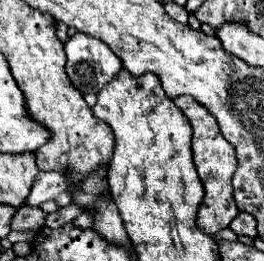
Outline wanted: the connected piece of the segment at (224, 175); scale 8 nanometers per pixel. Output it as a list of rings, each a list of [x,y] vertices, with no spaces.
[[[176,97],[174,103],[188,117],[188,121],[194,129],[194,139],[192,139],[194,165],[196,165],[200,181],[206,189],[204,201],[198,209],[198,225],[204,233],[216,235],[220,229],[228,227],[230,221],[238,215],[238,207],[236,207],[234,197],[232,197],[232,175],[238,169],[236,153],[234,153],[234,147],[224,139],[224,135],[220,133],[220,129],[216,125],[216,119],[212,117],[212,113],[204,105],[194,101],[192,97]]]

